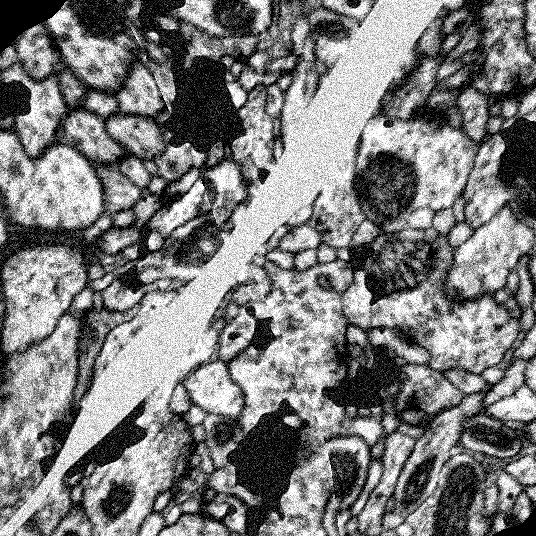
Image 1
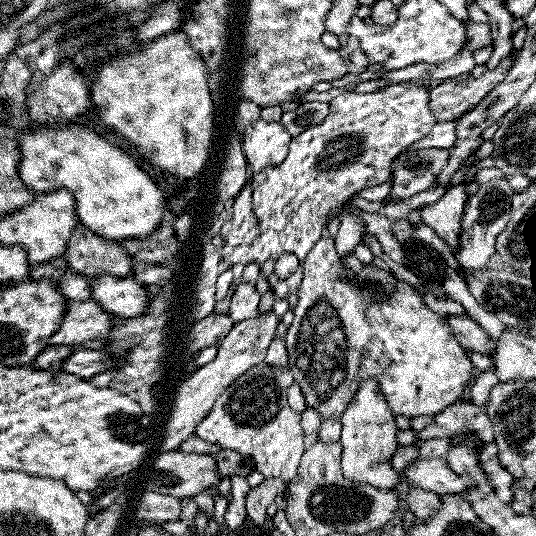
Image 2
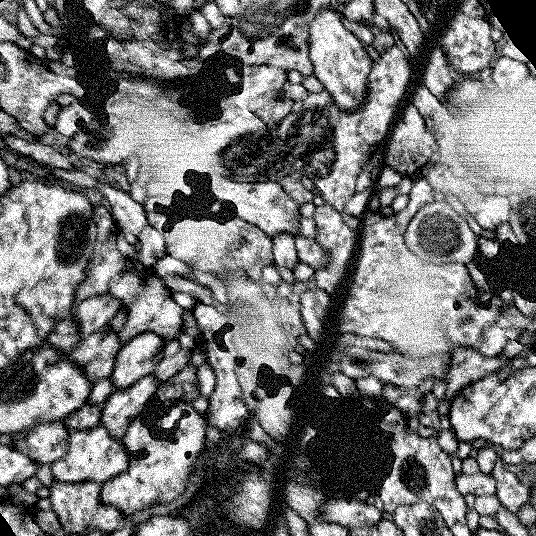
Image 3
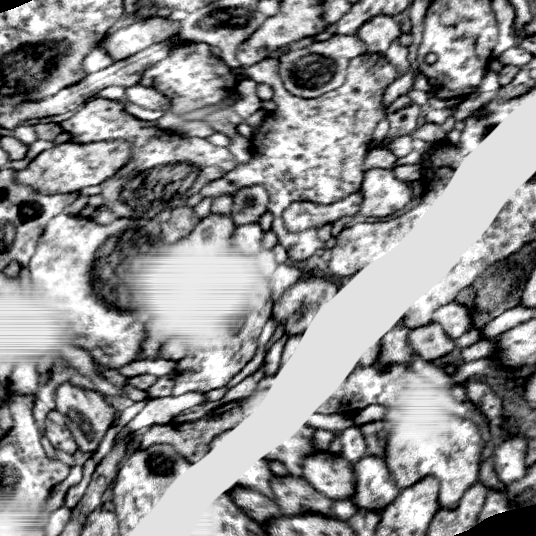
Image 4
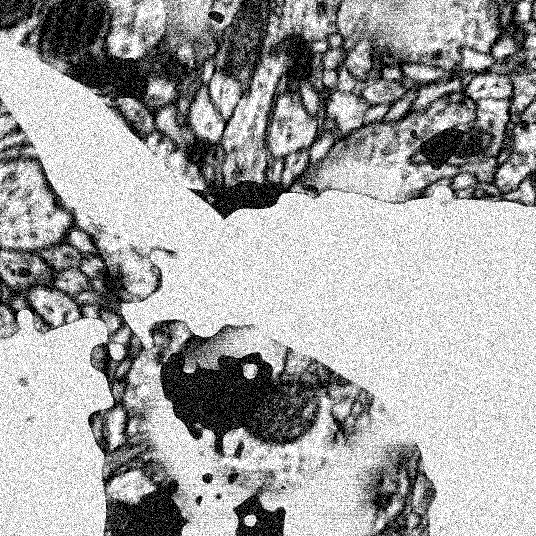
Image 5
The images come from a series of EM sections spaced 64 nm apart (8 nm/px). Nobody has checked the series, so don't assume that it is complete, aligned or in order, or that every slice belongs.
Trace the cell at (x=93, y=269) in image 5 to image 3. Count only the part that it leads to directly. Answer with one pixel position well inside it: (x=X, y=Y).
(x=206, y=376)

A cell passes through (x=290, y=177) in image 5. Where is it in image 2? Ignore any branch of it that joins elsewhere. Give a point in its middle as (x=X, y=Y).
(x=243, y=228)

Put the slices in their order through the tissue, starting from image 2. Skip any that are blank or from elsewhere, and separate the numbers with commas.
2, 1, 3, 4, 5

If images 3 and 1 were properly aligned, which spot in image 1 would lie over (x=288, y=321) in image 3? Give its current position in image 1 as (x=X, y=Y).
(x=240, y=297)

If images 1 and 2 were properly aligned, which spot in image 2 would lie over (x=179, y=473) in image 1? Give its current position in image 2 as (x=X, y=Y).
(x=318, y=71)

